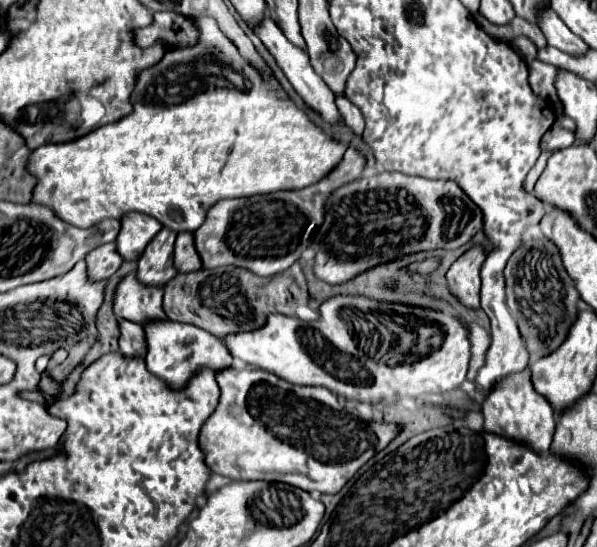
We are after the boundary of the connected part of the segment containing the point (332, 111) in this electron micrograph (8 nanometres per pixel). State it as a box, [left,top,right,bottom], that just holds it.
[256,16,342,126]

